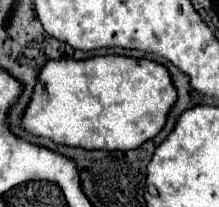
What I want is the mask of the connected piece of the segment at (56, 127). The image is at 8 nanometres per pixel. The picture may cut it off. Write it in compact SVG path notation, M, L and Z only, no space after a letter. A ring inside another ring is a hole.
M94 56L88 60L50 60L38 76L36 92L22 124L34 136L84 150L132 150L154 138L176 102L168 70L152 60Z

